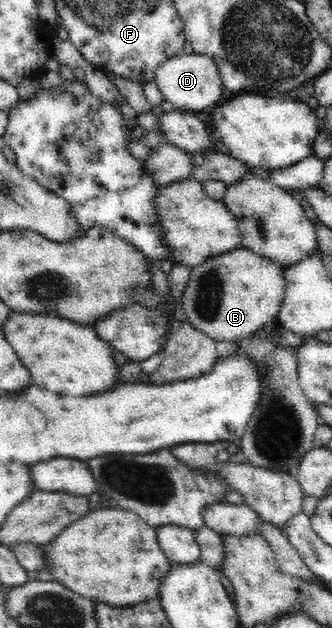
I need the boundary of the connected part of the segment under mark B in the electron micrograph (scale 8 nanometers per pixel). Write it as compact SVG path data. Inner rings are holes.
M239 247L209 259L192 267L189 281L180 297L183 315L197 331L206 333L216 342L235 341L248 338L257 330L271 325L277 320L282 299L285 297L285 276L287 267L281 267L276 261L259 257L250 249Z

